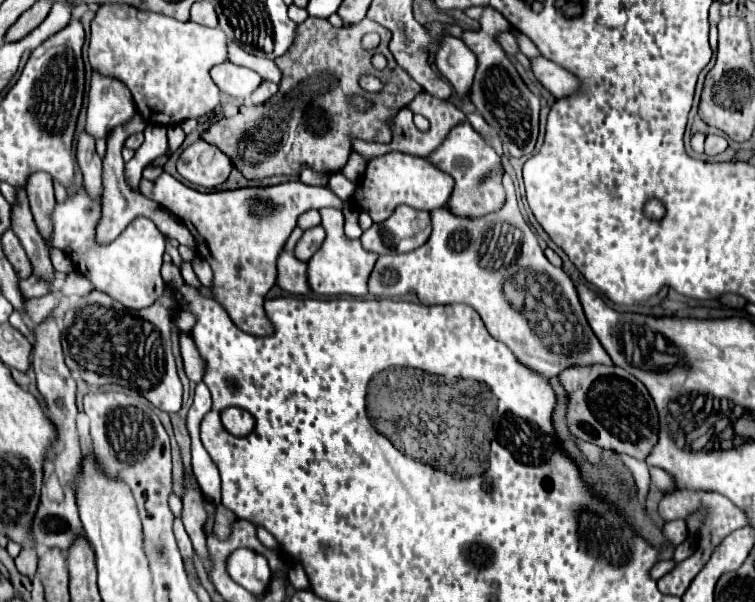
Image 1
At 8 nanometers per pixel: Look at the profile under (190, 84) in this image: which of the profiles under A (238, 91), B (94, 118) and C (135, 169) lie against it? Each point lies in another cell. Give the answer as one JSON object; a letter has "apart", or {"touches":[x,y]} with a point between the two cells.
{"A":{"touches":[213,79]},"B":{"touches":[123,83]},"C":{"touches":[156,124]}}

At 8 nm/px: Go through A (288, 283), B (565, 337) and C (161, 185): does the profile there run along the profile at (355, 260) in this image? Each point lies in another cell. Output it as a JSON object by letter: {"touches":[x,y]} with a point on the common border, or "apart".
{"A":{"touches":[307,279]},"B":{"touches":[370,275]},"C":{"touches":[330,206]}}

